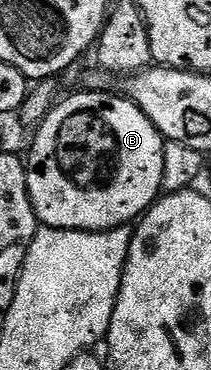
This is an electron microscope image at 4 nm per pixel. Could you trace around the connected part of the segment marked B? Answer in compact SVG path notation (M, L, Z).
M84 89L78 90L78 92L78 95L73 95L70 99L62 98L49 110L44 121L36 128L37 136L33 139L33 148L29 151L29 159L27 155L27 189L37 218L46 227L64 231L113 231L116 227L123 227L140 220L141 216L157 202L162 194L165 181L163 153L167 140L164 135L157 132L157 126L136 107L133 100L124 94L113 95L114 93L109 91L86 91Z

